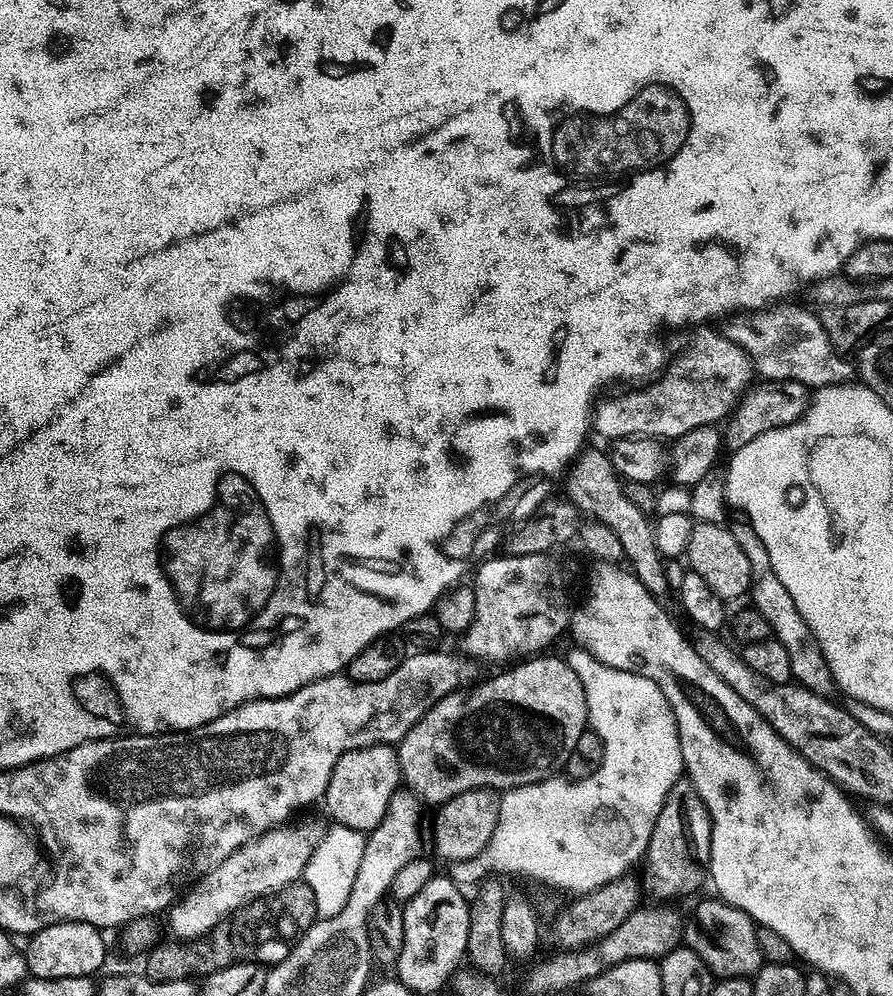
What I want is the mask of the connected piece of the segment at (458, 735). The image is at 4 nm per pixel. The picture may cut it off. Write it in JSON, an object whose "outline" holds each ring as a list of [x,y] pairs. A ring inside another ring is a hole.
{"outline":[[[552,654],[521,659],[505,667],[508,668],[505,672],[482,681],[473,692],[457,690],[443,696],[400,739],[401,777],[425,803],[439,806],[471,788],[507,790],[526,786],[557,775],[567,765],[570,754],[574,754],[574,746],[578,746],[578,738],[582,738],[589,727],[586,694],[567,659],[548,655]]]}

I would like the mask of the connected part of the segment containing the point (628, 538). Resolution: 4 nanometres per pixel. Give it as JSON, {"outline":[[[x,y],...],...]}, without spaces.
{"outline":[[[589,448],[583,449],[569,467],[565,495],[581,513],[612,528],[622,544],[625,559],[631,562],[629,565],[633,575],[639,578],[649,593],[662,596],[662,593],[669,591],[669,586],[664,572],[665,561],[654,541],[653,525],[647,513],[634,506],[624,495],[623,481],[614,470],[611,455],[607,451]]]}

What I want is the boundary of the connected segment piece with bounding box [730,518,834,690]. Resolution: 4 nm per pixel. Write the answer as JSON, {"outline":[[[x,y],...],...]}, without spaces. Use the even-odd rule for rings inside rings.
{"outline":[[[739,519],[731,521],[730,527],[734,538],[738,538],[738,546],[742,546],[746,558],[750,558],[751,607],[756,608],[758,613],[762,614],[772,627],[771,635],[778,642],[782,642],[786,654],[790,654],[792,680],[804,688],[828,690],[824,688],[833,687],[834,684],[832,671],[828,669],[826,658],[822,654],[810,626],[806,626],[806,618],[802,618],[798,606],[794,606],[794,598],[790,598],[790,590],[786,590],[786,586],[782,586],[782,581],[778,579],[778,574],[774,574],[774,566],[770,566],[770,554],[766,554],[766,546],[760,544],[758,534],[752,529],[752,525],[748,523],[747,519]]]}

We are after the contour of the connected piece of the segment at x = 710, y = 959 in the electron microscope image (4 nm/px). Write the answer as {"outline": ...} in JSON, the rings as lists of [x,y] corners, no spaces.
{"outline":[[[719,898],[704,900],[686,924],[686,944],[700,955],[702,962],[711,970],[713,977],[755,977],[756,971],[765,964],[764,951],[760,949],[760,932],[756,921],[750,919],[740,908]]]}

